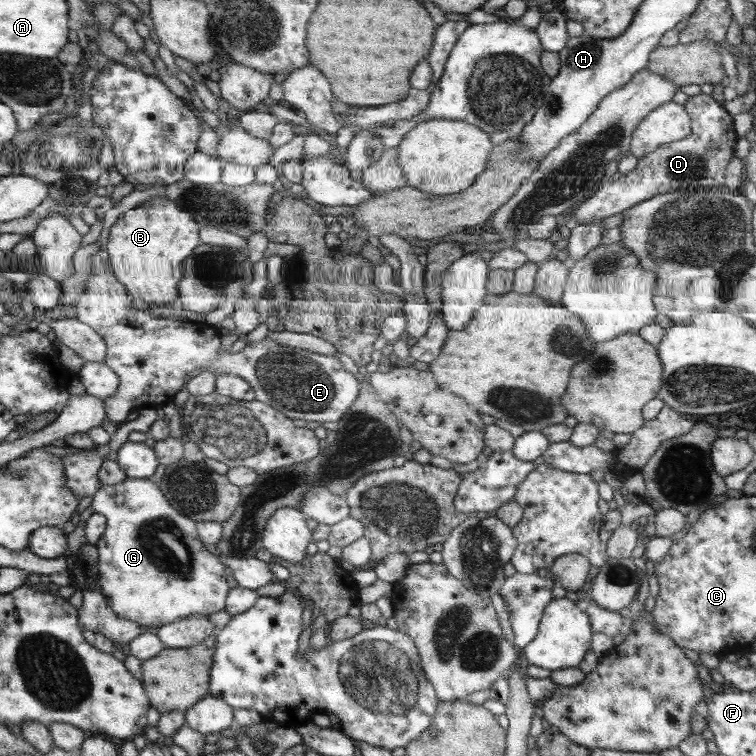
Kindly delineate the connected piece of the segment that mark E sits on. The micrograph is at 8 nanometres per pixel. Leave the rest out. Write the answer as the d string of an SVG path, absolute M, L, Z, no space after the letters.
M105 270L105 272L95 272L93 271L88 279L85 281L84 291L78 294L74 306L76 308L76 319L80 321L84 321L86 325L89 325L89 328L94 329L97 333L99 333L107 344L107 354L104 356L104 363L108 365L110 369L116 374L118 378L120 378L120 387L117 388L115 394L111 395L110 398L103 399L103 408L104 408L104 416L107 420L111 422L115 422L117 424L125 422L125 417L129 412L139 411L143 408L156 408L165 405L168 402L172 402L174 394L177 394L181 389L185 388L185 376L191 372L191 370L195 370L196 368L203 368L203 371L214 372L215 376L223 376L223 374L233 376L239 376L241 380L245 380L251 386L251 392L255 394L255 399L257 401L261 401L263 404L269 405L271 408L274 408L279 414L286 416L290 419L299 419L305 420L307 422L318 422L319 424L323 422L335 422L341 418L341 415L344 414L345 411L353 404L356 400L356 396L359 394L359 377L353 376L350 372L345 371L343 367L341 367L341 363L336 356L323 356L320 353L314 353L311 351L303 351L298 348L291 348L289 345L281 345L273 342L272 340L267 340L264 338L260 341L254 342L244 342L241 345L237 345L236 347L226 350L225 354L217 354L219 352L219 334L217 334L217 330L215 330L215 326L208 325L205 322L191 322L187 320L176 320L175 318L161 318L161 317L151 317L147 310L137 310L131 304L131 299L127 293L126 288L120 282L117 282L115 278L113 278L113 274L109 272L109 270Z

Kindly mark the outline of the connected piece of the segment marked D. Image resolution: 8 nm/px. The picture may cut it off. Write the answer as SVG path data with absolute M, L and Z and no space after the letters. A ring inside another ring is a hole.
M702 93L687 97L683 106L691 117L691 134L682 140L661 145L642 159L637 159L635 168L627 172L627 175L622 175L617 180L602 180L589 199L569 211L577 225L622 213L652 196L664 195L685 186L721 186L728 164L733 160L735 132L731 116L711 96ZM713 143L718 144L716 150L708 148Z

